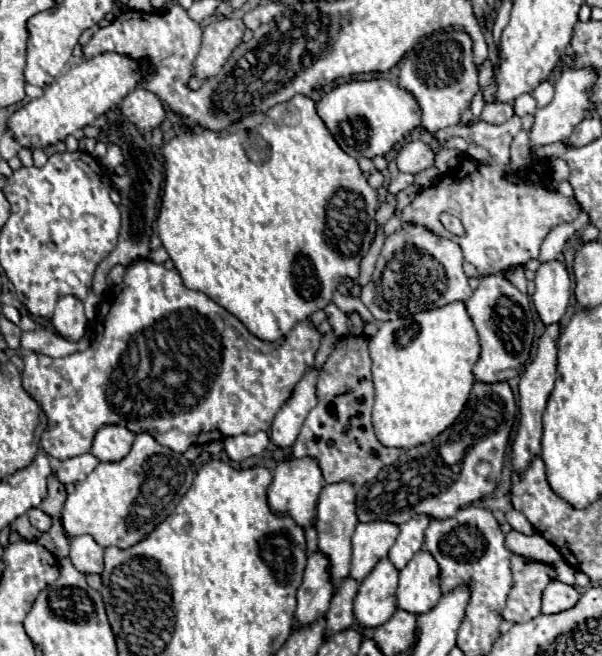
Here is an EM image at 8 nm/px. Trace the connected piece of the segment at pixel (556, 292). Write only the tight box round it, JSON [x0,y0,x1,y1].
[534,262,570,324]

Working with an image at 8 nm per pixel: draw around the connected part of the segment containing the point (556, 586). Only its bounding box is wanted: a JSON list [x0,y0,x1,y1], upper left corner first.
[542,580,580,614]

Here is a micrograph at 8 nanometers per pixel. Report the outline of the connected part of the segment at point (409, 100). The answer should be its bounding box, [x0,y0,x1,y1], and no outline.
[316,78,422,158]

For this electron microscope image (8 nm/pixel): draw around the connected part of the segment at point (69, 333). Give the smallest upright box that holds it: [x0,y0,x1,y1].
[52,296,86,340]

